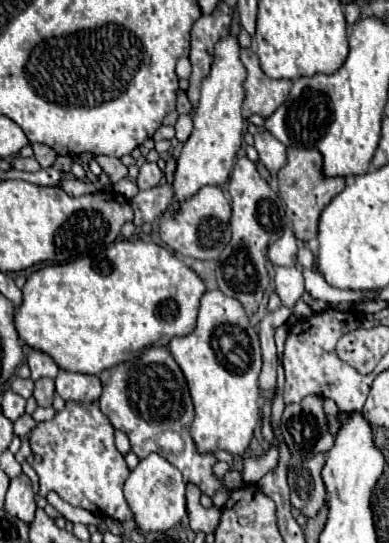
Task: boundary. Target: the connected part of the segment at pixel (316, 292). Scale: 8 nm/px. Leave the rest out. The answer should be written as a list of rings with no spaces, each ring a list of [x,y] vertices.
[[[301,268],[301,272],[305,276],[305,290],[311,292],[311,296],[317,300],[325,300],[325,302],[359,302],[359,300],[365,300],[365,296],[355,292],[355,290],[333,288],[331,284],[325,282],[323,274],[317,268],[311,268],[311,270]]]

